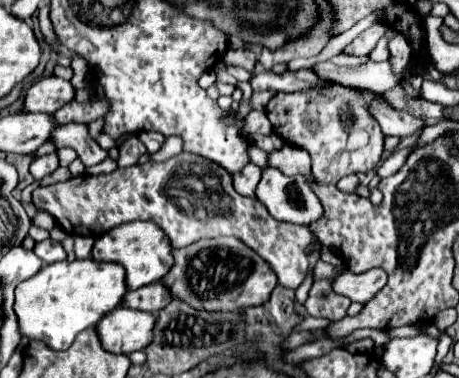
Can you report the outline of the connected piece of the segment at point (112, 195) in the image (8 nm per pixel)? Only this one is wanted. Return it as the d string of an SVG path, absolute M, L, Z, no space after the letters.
M180 153L162 163L146 161L142 165L116 169L110 175L80 175L80 177L68 179L64 185L54 183L48 187L36 187L32 191L32 201L34 201L36 209L48 211L54 217L56 225L62 227L72 237L74 235L76 237L98 237L116 225L142 219L142 221L156 223L172 239L174 247L186 247L198 239L218 237L218 235L238 237L240 241L244 241L250 249L254 249L262 259L266 259L272 265L274 273L278 275L278 283L286 289L296 291L308 275L308 257L304 253L304 247L314 239L314 231L310 227L298 227L292 223L276 221L258 199L246 199L234 191L232 175L226 169L222 169L218 163L208 161L194 153Z

